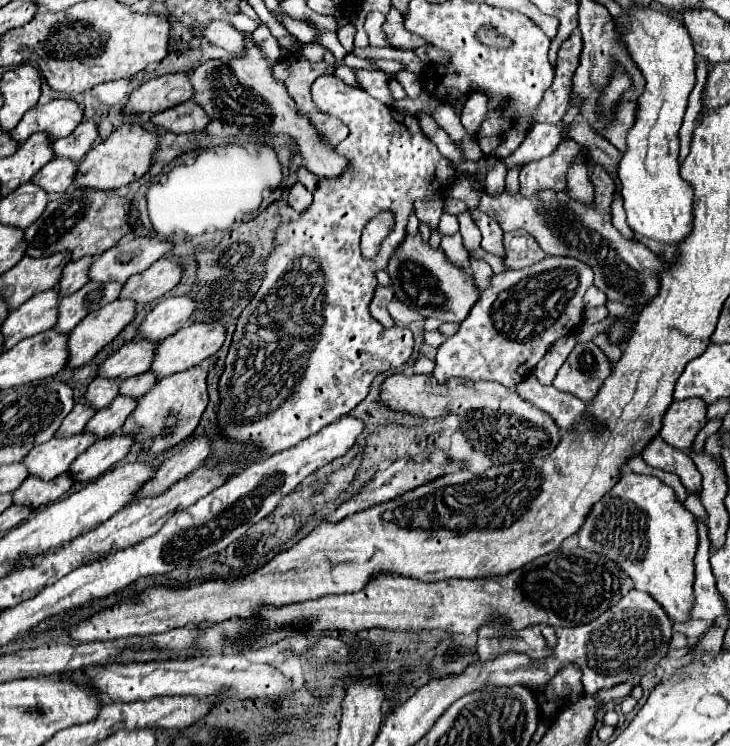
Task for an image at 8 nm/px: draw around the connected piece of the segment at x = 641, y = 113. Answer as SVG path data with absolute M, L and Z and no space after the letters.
M636 6L630 12L624 12L620 16L620 20L616 22L618 32L622 32L622 42L626 44L626 50L630 52L630 56L634 58L634 62L638 64L638 68L642 70L644 78L646 78L646 88L642 92L642 96L638 98L638 116L634 122L634 128L628 132L626 144L628 150L624 152L624 158L620 162L620 170L618 170L618 178L622 182L622 196L624 196L624 210L628 216L628 226L632 228L632 232L642 234L650 240L662 242L662 244L672 244L678 246L682 244L690 232L692 232L692 186L682 180L678 168L678 130L686 112L686 104L688 104L688 94L694 88L694 48L692 48L692 40L688 36L688 30L684 28L684 24L664 12L656 12L650 8L642 8Z

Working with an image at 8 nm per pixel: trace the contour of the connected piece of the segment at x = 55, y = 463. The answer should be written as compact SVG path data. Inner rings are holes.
M76 434L70 438L52 438L44 444L38 444L28 452L28 456L22 460L30 476L36 476L40 480L54 480L56 476L64 474L68 466L76 460L78 454L82 454L88 446L92 446L98 438L88 434Z

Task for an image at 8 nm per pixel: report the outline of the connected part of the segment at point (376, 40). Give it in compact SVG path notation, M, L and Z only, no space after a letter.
M380 16L380 22L374 22L374 26L364 26L364 30L370 38L370 44L374 44L374 46L386 46L382 24L384 24L384 16Z

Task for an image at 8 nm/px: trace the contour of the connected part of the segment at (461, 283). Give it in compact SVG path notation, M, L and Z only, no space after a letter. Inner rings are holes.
M406 236L406 240L398 246L398 252L388 264L388 274L398 300L410 306L422 318L432 316L442 322L462 322L480 293L473 283L470 270L460 270L452 266L446 260L444 252L420 242L420 236Z

